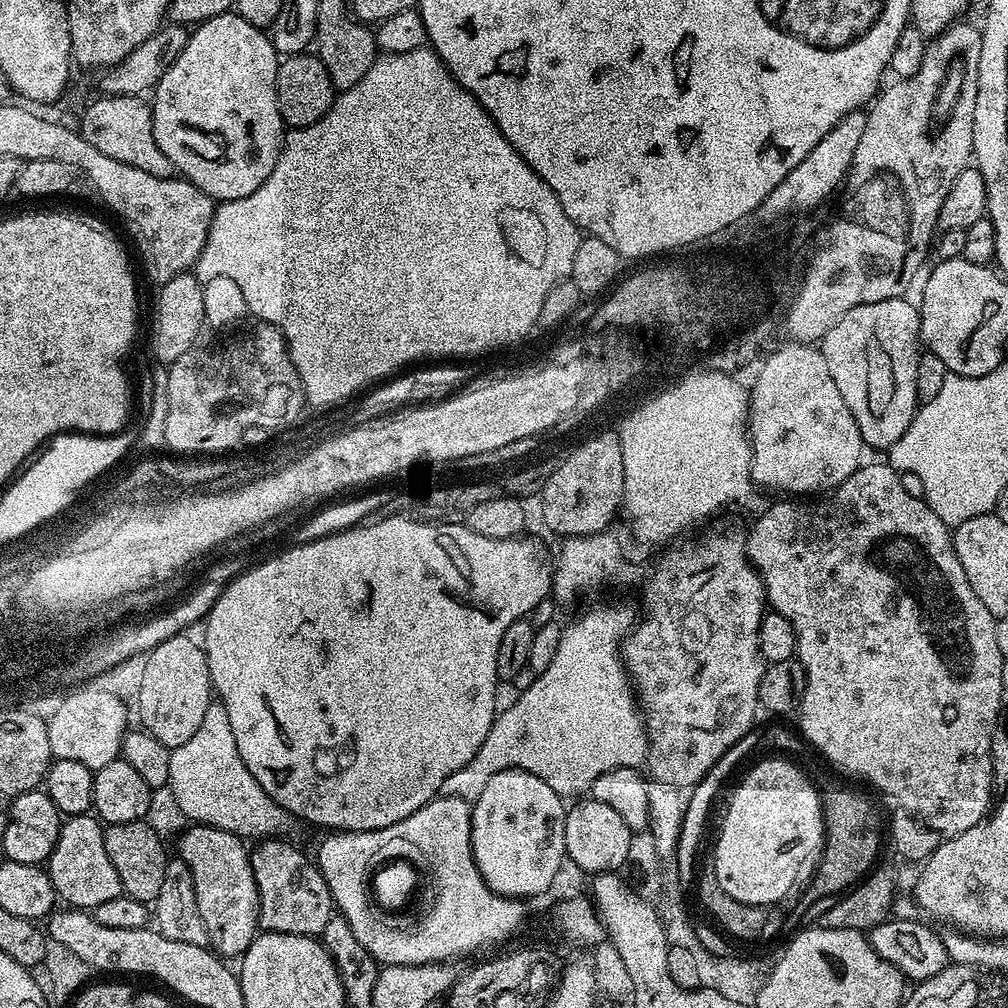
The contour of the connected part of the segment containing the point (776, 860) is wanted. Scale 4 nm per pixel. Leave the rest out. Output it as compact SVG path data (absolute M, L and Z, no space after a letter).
M778 759L782 760L764 760L745 774L720 824L714 856L718 883L740 902L781 903L792 892L800 867L811 861L824 843L821 793L794 765L784 761L787 759Z

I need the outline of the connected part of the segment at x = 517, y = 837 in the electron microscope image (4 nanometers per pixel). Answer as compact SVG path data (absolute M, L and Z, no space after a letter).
M502 770L482 786L482 794L472 804L472 857L482 878L499 896L529 898L540 896L556 880L560 867L566 864L565 797L559 796L542 778L526 770Z

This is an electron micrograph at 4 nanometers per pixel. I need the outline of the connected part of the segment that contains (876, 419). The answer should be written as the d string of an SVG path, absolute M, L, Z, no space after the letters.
M890 298L886 302L854 306L854 310L834 322L832 329L824 335L819 350L826 360L826 370L830 370L830 378L834 378L834 386L838 386L838 394L842 394L842 402L850 406L850 414L854 414L854 422L858 422L865 445L869 449L895 449L918 409L916 367L922 354L919 307L913 301L911 304L908 298Z

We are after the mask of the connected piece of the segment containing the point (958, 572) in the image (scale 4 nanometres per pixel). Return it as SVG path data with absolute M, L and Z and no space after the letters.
M861 463L860 467L854 470L854 474L850 474L850 478L846 478L846 482L842 482L837 488L821 495L819 498L780 498L777 500L780 501L777 504L770 505L753 522L752 529L750 527L747 529L746 543L748 545L748 560L757 574L760 575L760 581L764 583L764 595L771 611L782 614L782 618L786 618L786 622L790 622L790 626L794 626L794 634L796 635L795 659L800 661L800 665L804 667L804 673L806 674L806 690L802 694L802 702L798 709L800 728L804 731L804 734L802 733L803 739L808 744L809 742L812 743L834 767L841 768L842 771L849 772L850 775L857 776L858 779L865 780L868 784L872 784L876 780L878 791L885 792L892 800L897 800L900 803L897 805L903 811L915 816L930 830L940 833L941 837L957 836L966 830L970 830L970 826L978 826L978 822L985 819L986 813L994 800L992 791L992 732L996 729L996 725L1002 716L1000 707L1005 703L1002 698L1002 666L1006 661L998 651L998 641L994 638L997 617L992 616L990 610L986 610L986 606L982 606L982 602L978 602L978 594L974 594L974 590L970 590L970 582L966 582L966 573L962 571L962 562L958 562L958 554L954 554L950 528L942 522L941 518L938 518L924 498L914 494L906 494L906 490L902 487L900 481L900 472L897 469L892 469L888 464Z

